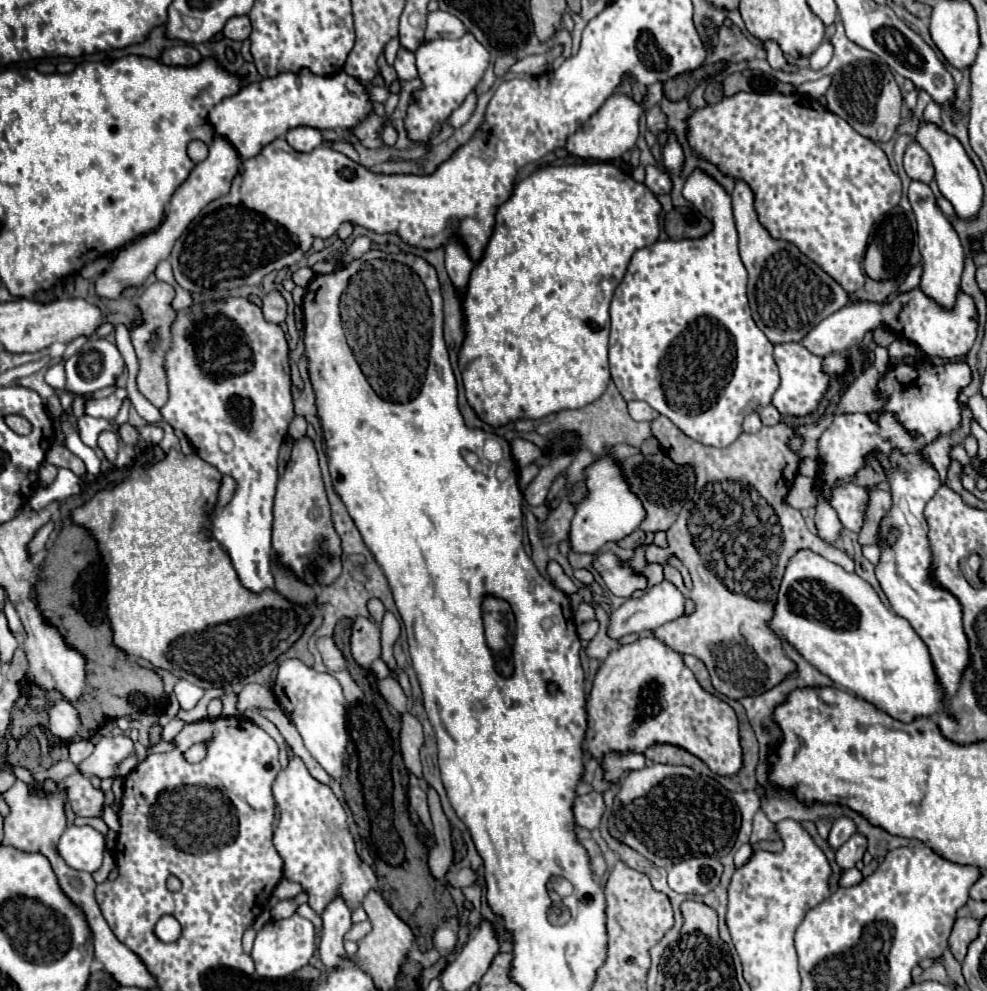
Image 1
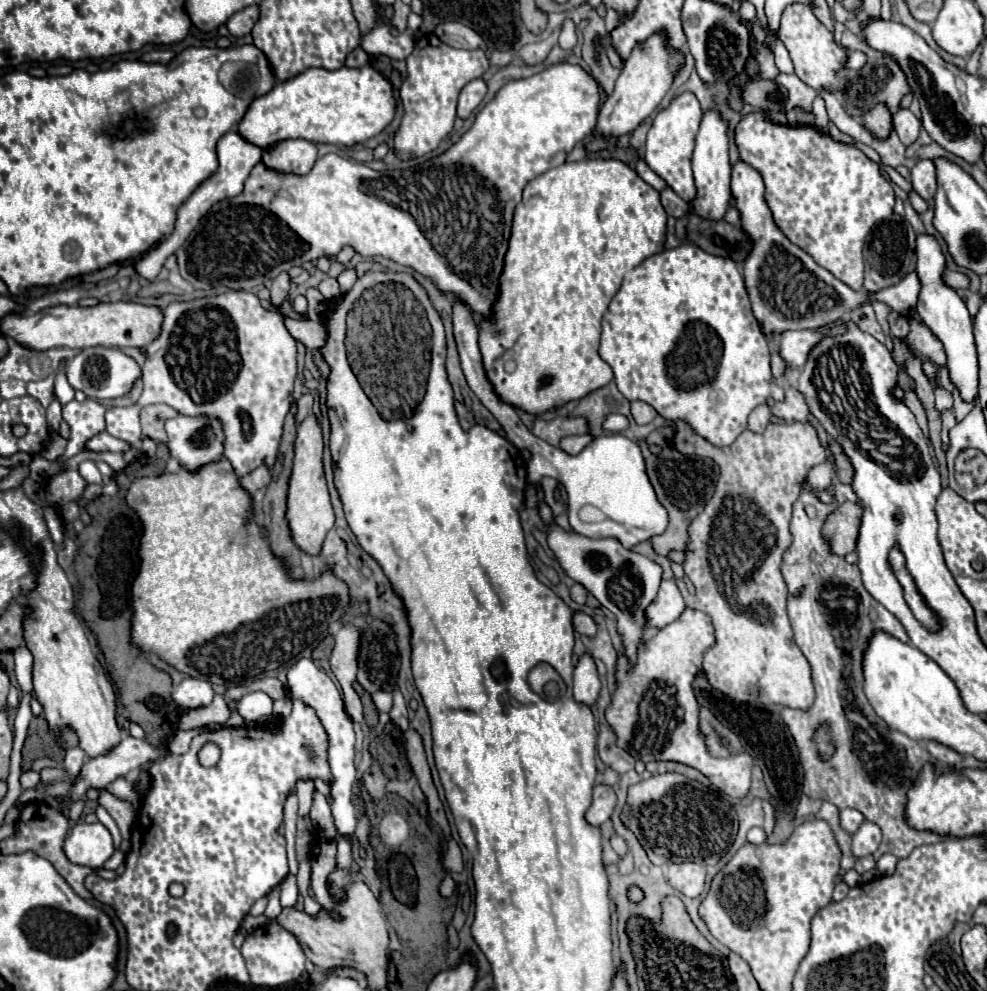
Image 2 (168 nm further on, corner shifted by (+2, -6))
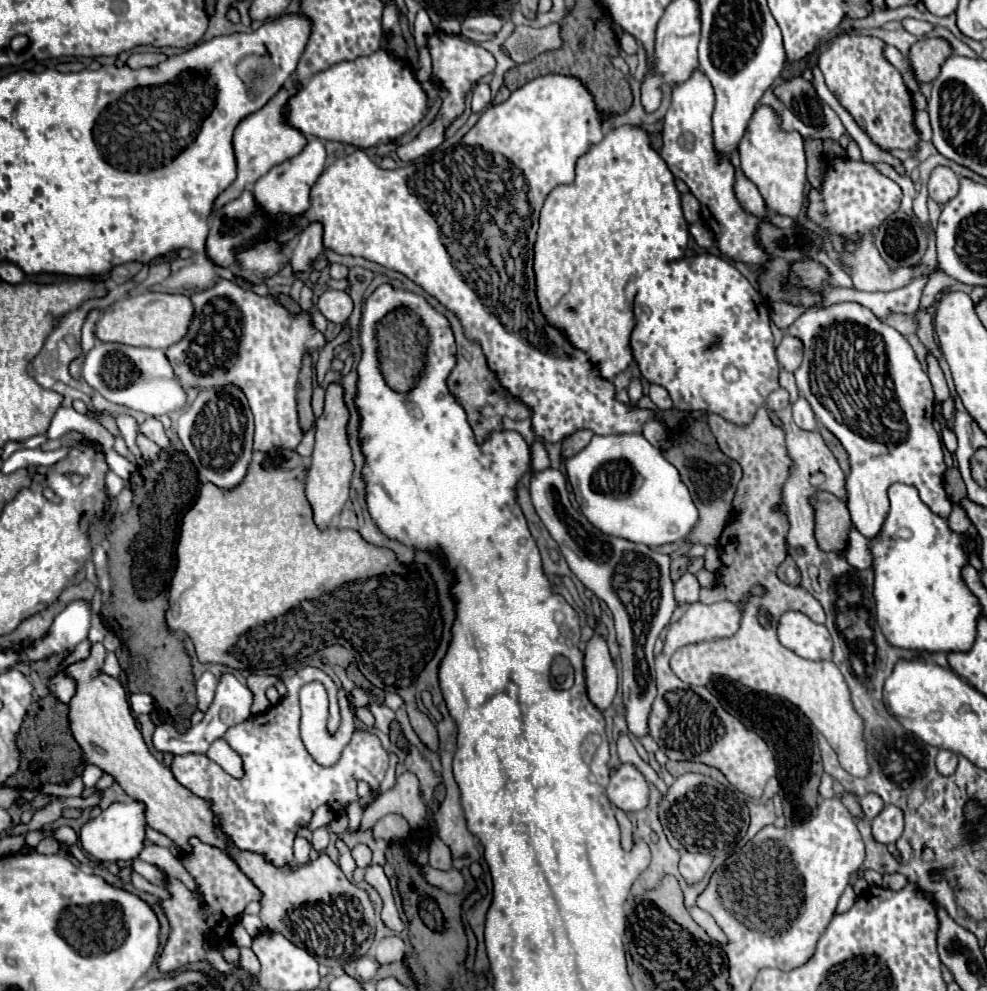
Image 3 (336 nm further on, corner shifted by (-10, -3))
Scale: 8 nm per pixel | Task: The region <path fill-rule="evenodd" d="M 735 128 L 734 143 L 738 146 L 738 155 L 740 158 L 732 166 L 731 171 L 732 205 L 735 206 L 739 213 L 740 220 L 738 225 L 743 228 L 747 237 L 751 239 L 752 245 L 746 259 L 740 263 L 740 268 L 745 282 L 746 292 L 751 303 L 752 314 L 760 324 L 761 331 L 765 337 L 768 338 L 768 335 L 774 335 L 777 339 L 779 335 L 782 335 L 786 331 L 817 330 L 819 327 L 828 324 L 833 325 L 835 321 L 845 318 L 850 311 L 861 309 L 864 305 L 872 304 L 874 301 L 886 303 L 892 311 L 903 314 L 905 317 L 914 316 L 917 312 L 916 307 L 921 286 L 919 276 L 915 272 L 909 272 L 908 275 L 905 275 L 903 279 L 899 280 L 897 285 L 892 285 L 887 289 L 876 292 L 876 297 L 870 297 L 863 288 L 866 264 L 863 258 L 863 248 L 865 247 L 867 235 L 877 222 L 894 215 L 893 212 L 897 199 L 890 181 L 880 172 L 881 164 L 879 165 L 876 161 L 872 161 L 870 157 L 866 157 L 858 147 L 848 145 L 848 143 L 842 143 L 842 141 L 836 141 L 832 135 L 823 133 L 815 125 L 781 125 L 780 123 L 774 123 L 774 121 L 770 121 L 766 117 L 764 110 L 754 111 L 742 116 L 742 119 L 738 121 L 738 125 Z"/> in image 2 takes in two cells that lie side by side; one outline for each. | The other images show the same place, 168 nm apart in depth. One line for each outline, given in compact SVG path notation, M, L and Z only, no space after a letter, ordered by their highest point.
M765 111L742 116L734 129L739 160L756 168L764 183L764 198L774 224L794 245L804 250L818 265L827 269L854 291L864 290L863 248L867 235L877 222L894 215L896 199L890 181L880 172L881 164L866 157L858 147L836 141L815 125L790 125L770 121Z
M737 161L732 166L731 171L731 194L733 197L732 205L735 206L739 213L739 227L743 228L747 237L751 239L751 251L748 252L744 262L740 263L741 272L744 278L746 292L751 303L752 314L760 324L761 331L765 337L779 335L786 331L793 330L817 330L819 327L828 324L835 324L835 321L845 318L847 313L852 310L861 309L866 304L872 304L874 301L886 303L892 311L903 314L903 316L914 316L917 312L917 302L920 293L919 276L915 272L909 272L903 279L899 280L897 285L892 285L887 289L876 292L876 297L870 297L864 290L854 291L848 285L836 279L830 271L818 265L808 253L794 245L787 237L780 232L780 229L774 224L772 213L764 198L764 183L760 172L756 168Z

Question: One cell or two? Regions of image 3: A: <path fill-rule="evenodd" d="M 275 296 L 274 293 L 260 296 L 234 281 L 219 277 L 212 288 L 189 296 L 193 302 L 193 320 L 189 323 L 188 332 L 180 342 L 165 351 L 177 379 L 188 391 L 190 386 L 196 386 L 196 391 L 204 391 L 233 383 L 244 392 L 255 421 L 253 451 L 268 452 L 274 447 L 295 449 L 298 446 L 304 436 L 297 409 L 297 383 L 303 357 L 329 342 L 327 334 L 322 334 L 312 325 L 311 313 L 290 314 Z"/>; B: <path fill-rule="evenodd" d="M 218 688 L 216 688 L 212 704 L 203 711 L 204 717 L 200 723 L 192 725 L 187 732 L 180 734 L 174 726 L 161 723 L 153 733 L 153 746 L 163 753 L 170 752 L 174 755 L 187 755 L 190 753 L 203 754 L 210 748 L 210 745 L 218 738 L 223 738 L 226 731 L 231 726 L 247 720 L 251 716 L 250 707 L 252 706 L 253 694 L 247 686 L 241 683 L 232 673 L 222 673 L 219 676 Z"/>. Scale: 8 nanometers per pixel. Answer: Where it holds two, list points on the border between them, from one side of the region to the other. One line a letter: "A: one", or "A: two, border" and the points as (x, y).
A: one
B: one

